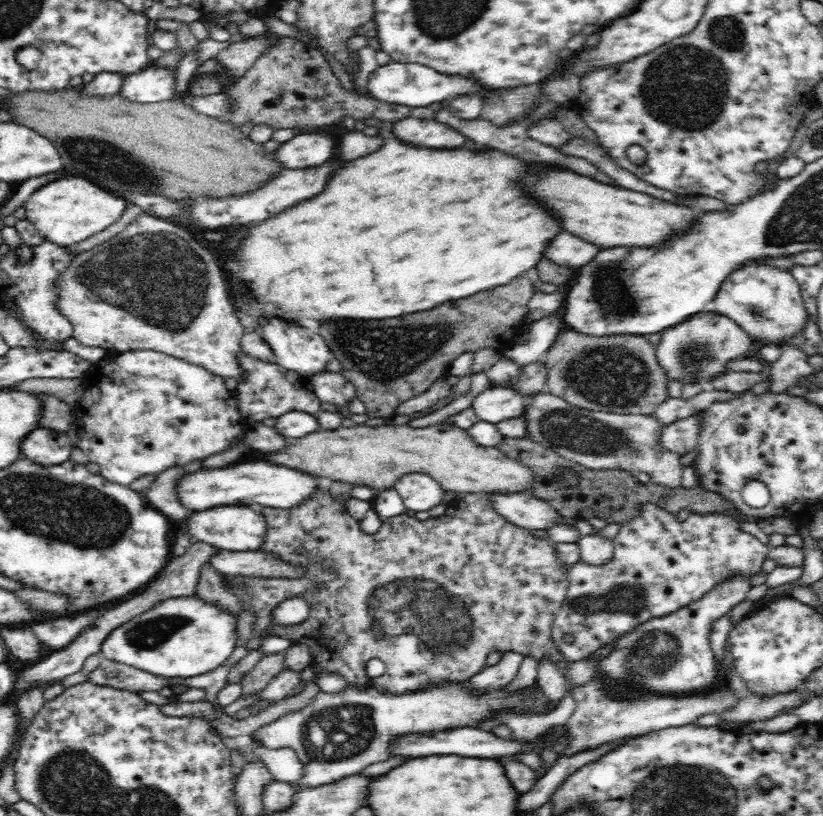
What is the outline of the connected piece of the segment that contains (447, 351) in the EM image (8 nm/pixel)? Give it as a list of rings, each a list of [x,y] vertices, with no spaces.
[[[528,276],[516,277],[514,280],[516,280],[516,282],[508,282],[507,285],[495,286],[493,289],[476,293],[474,296],[470,296],[470,298],[460,298],[460,300],[456,300],[456,302],[446,302],[446,304],[440,304],[440,306],[436,306],[436,308],[432,308],[432,310],[426,310],[426,312],[414,312],[414,314],[400,316],[400,318],[390,318],[390,320],[364,320],[364,322],[362,322],[362,320],[320,322],[320,334],[322,334],[322,338],[328,342],[327,347],[331,350],[333,356],[338,359],[341,364],[339,373],[354,385],[356,390],[355,396],[366,406],[365,414],[368,418],[389,420],[402,402],[406,402],[406,400],[410,400],[410,398],[416,398],[416,396],[421,393],[427,392],[434,382],[447,371],[450,362],[452,362],[454,358],[458,358],[460,354],[465,352],[476,353],[482,348],[489,347],[492,347],[498,352],[504,352],[514,344],[514,340],[516,340],[521,331],[526,331],[525,322],[528,318],[528,300],[530,300],[532,294],[534,294],[534,286]]]

